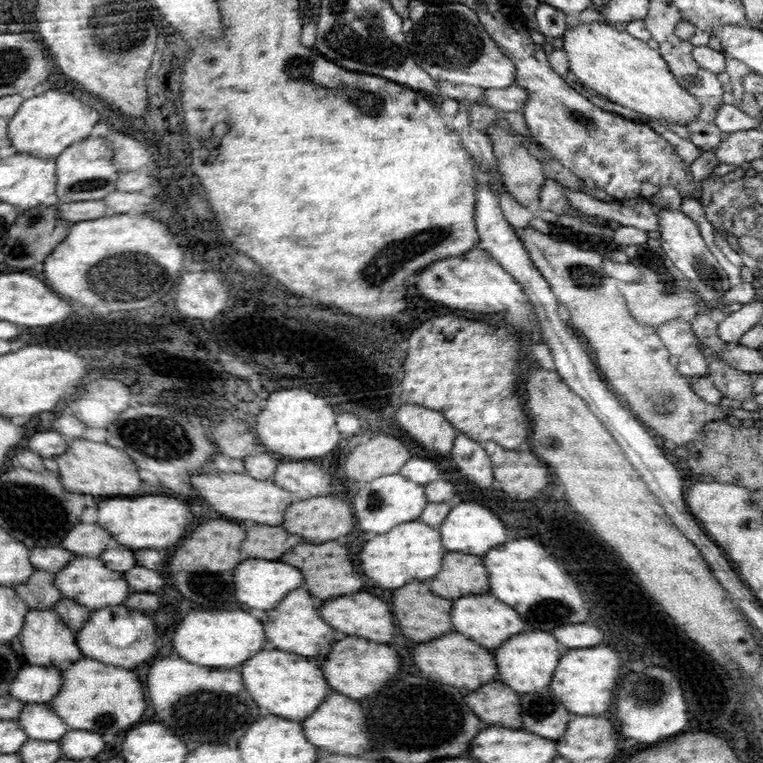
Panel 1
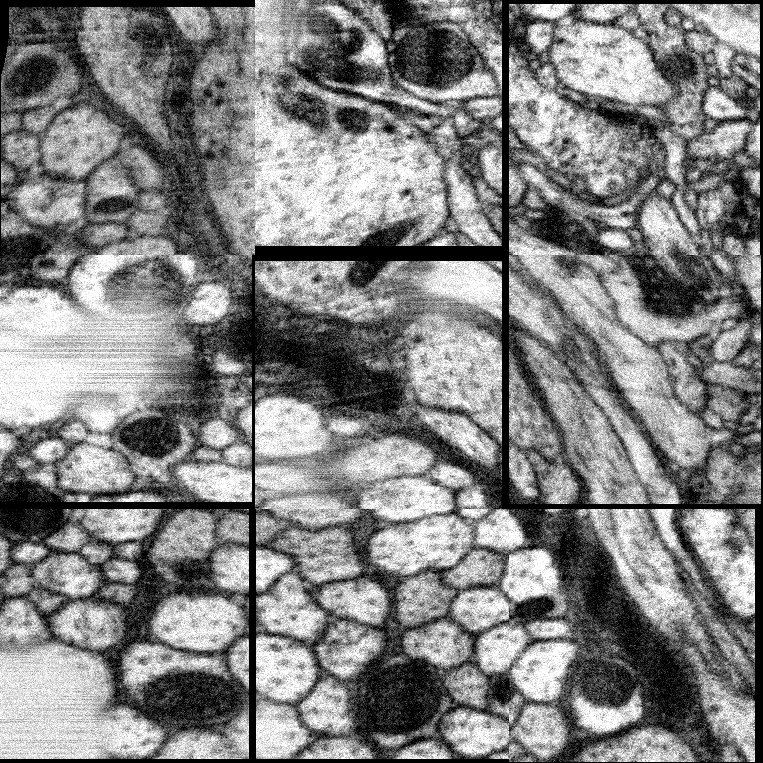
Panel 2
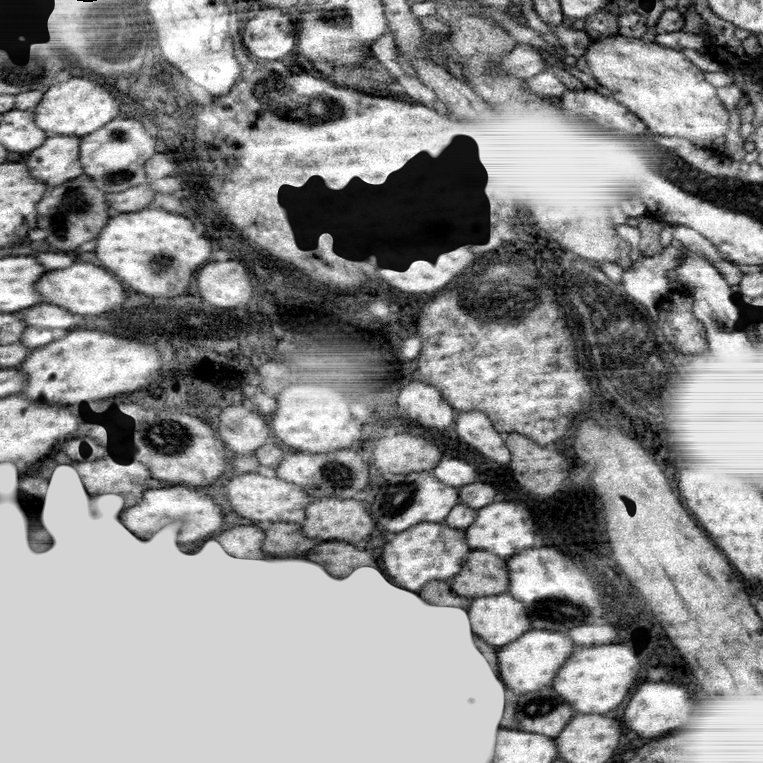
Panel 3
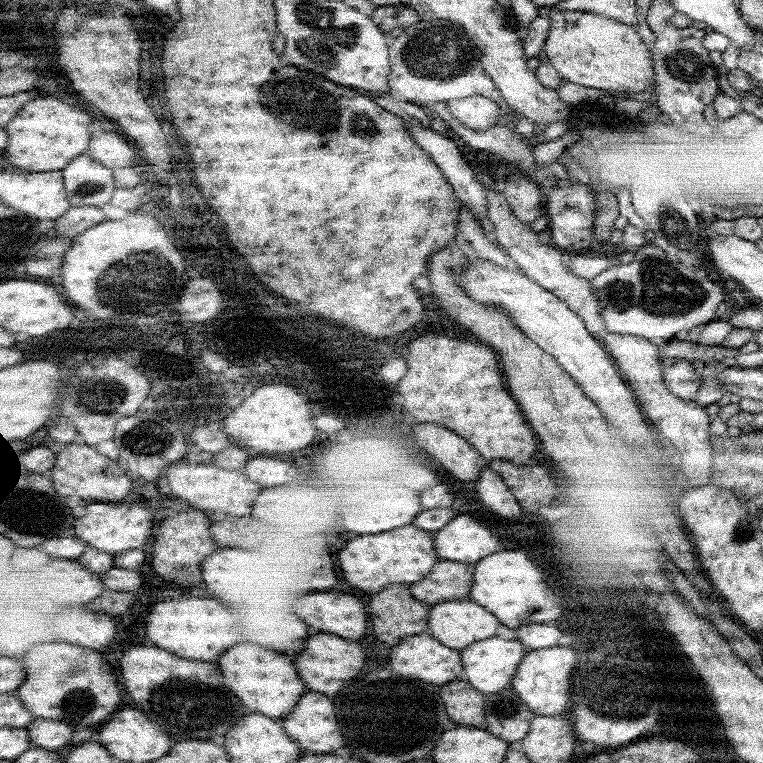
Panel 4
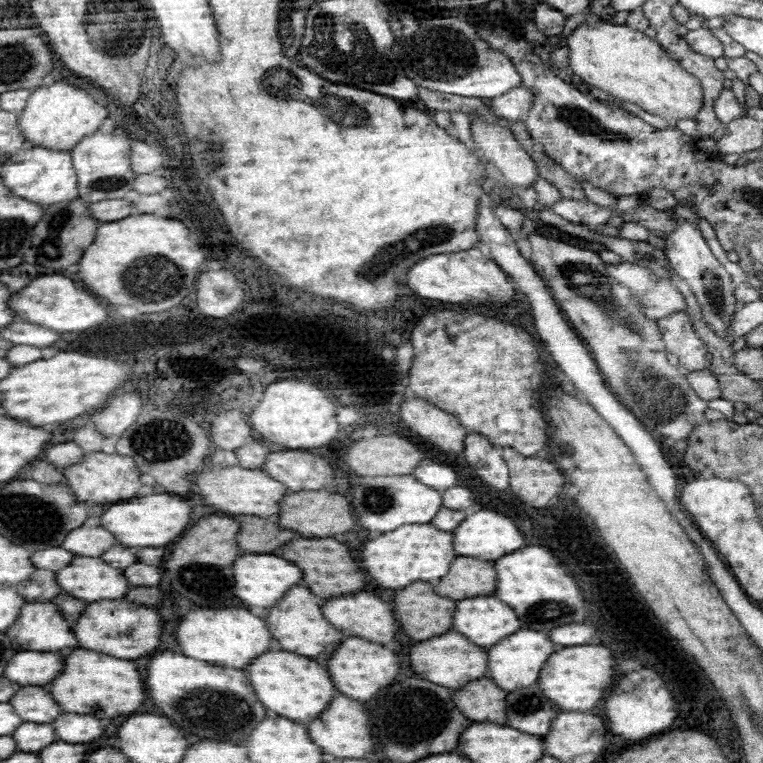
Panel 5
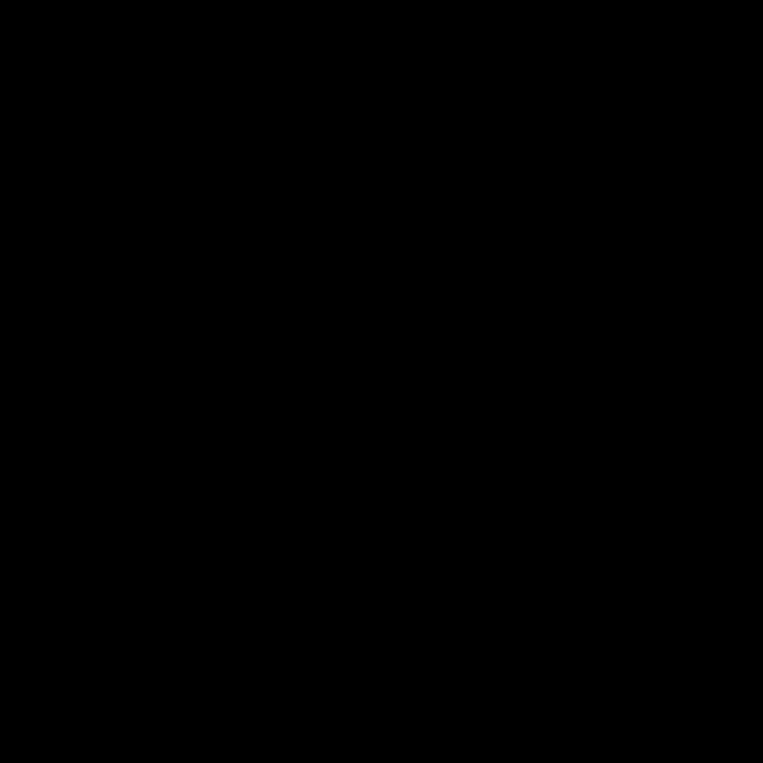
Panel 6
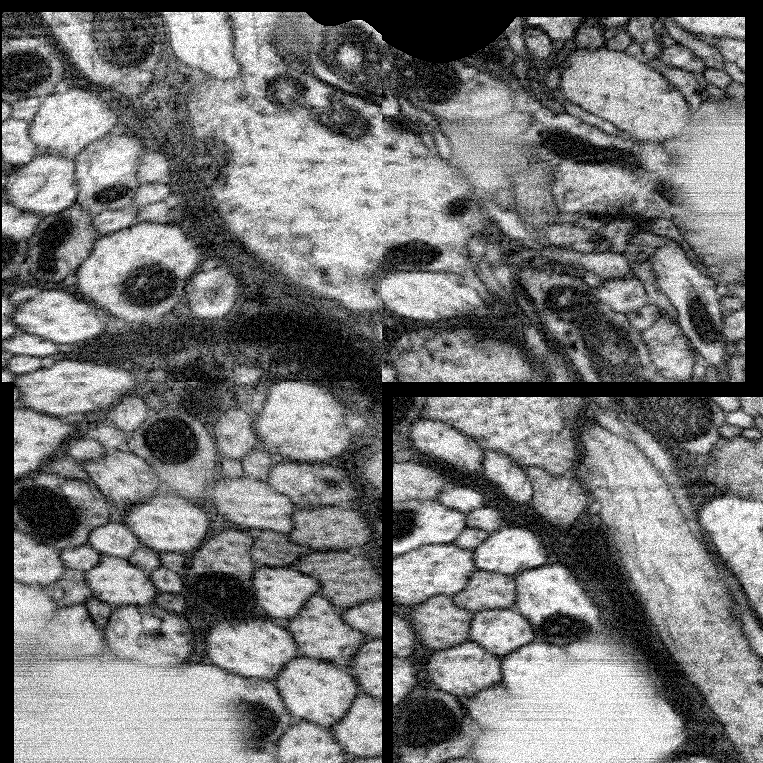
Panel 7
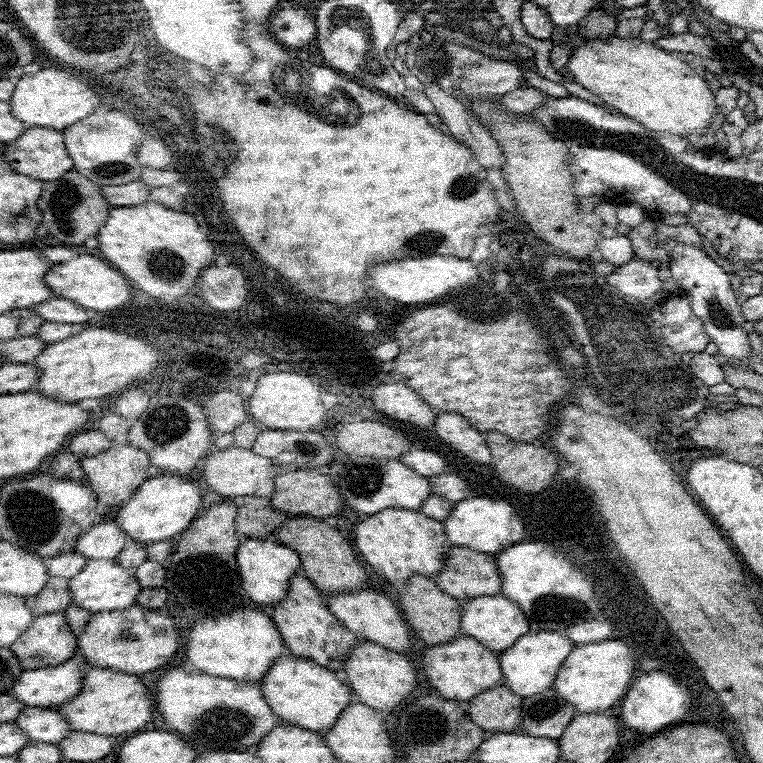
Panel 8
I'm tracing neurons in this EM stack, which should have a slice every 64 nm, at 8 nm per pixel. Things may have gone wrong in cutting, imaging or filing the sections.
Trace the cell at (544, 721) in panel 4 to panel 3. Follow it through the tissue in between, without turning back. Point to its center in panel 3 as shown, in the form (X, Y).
(588, 742)

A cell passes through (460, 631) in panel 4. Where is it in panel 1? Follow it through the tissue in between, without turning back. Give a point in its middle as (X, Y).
(489, 621)

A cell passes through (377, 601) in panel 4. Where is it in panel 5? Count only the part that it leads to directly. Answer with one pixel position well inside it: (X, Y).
(424, 614)

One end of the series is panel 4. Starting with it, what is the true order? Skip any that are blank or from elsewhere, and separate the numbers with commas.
4, 2, 1, 5, 7, 8, 3

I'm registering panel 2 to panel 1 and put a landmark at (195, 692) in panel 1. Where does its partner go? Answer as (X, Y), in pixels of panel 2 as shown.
(180, 676)

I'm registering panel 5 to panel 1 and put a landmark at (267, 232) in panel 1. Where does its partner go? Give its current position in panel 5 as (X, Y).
(269, 234)

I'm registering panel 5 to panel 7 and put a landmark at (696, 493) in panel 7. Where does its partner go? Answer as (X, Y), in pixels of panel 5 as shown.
(675, 473)

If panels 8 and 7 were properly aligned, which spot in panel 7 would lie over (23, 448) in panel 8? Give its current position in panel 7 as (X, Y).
(25, 451)

